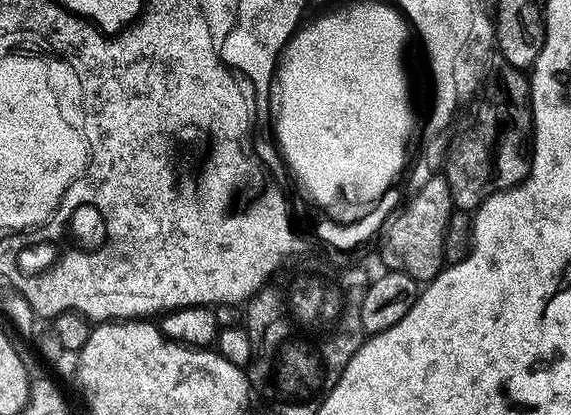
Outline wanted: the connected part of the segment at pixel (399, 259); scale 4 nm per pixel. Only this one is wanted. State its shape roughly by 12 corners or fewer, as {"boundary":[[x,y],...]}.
{"boundary":[[435,175],[383,220],[376,253],[387,270],[428,283],[444,268],[455,212]]}

